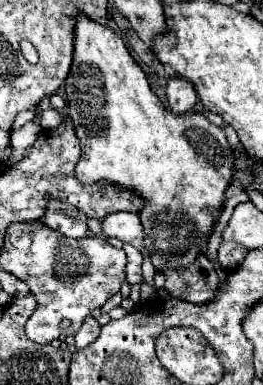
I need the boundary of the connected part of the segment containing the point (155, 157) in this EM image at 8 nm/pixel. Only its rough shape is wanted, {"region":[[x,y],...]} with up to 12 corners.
{"region":[[78,17],[66,111],[82,183],[144,207],[156,271],[206,253],[234,151],[174,115]]}

